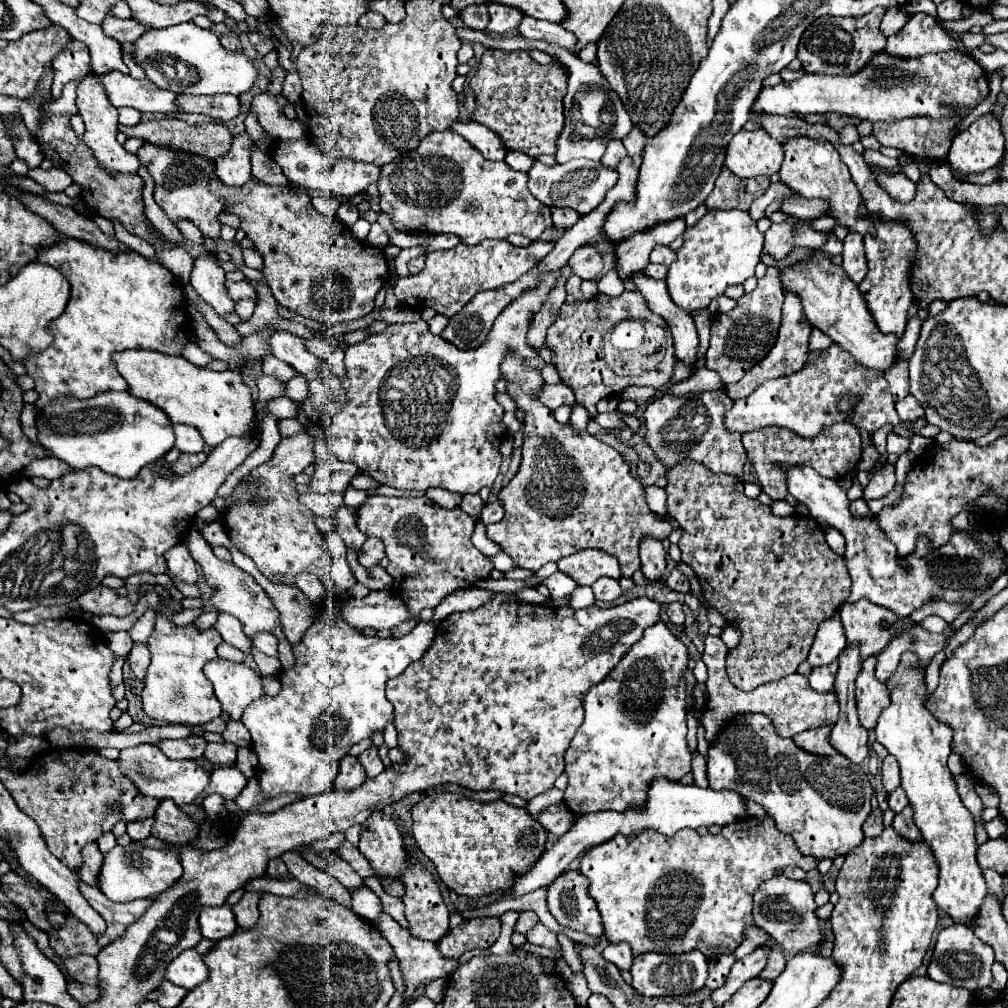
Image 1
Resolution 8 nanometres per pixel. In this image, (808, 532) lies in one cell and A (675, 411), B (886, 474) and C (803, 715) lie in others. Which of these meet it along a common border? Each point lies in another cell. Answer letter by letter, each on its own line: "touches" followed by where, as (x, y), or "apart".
A: touches (707, 468)
B: apart
C: touches (754, 688)

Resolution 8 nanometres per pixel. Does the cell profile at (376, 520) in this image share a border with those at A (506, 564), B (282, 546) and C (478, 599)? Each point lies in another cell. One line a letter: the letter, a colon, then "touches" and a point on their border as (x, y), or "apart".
A: touches (491, 562)
B: apart
C: touches (453, 593)

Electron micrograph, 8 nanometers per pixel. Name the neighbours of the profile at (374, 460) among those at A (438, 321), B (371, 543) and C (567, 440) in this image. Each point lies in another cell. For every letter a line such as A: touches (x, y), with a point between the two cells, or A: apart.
A: touches (432, 332)
B: apart
C: touches (504, 361)

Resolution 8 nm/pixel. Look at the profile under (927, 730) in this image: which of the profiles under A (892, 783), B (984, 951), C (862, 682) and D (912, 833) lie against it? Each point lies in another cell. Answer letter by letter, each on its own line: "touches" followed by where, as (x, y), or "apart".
A: touches (898, 767)
B: touches (962, 924)
C: touches (886, 706)
D: touches (915, 823)

